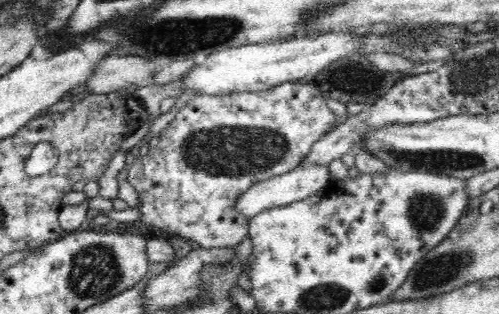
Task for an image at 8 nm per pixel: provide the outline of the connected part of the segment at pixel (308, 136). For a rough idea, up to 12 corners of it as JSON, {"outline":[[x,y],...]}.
{"outline":[[315,86],[196,94],[125,170],[139,220],[236,247],[253,183],[341,121]]}

